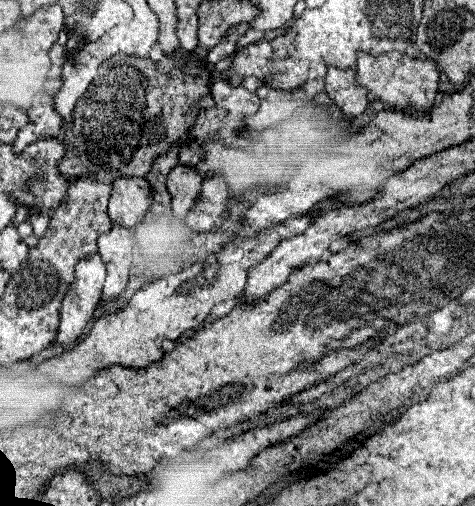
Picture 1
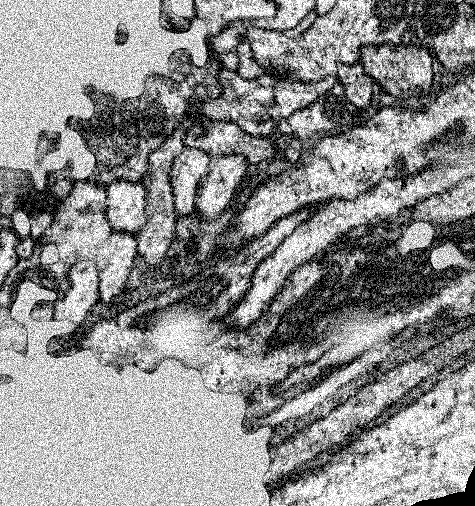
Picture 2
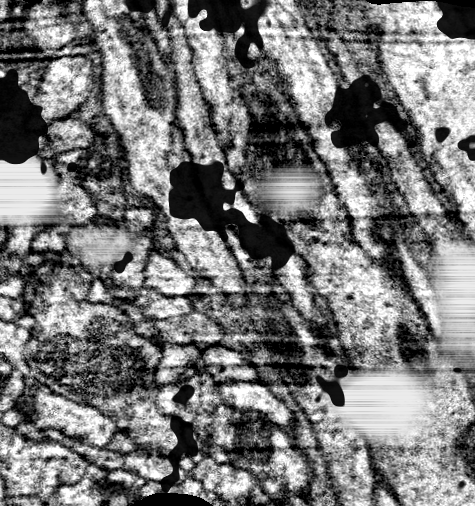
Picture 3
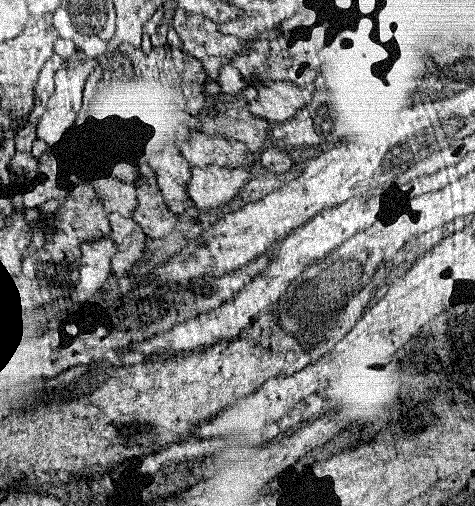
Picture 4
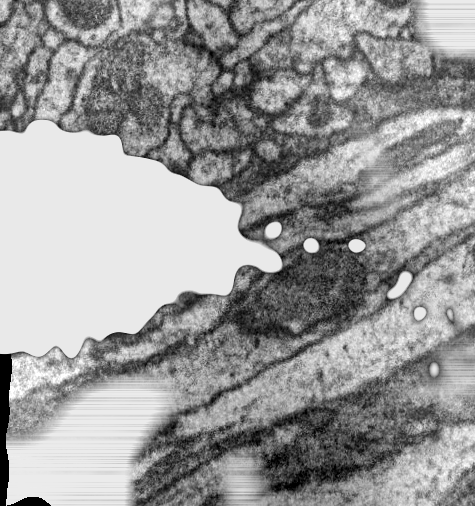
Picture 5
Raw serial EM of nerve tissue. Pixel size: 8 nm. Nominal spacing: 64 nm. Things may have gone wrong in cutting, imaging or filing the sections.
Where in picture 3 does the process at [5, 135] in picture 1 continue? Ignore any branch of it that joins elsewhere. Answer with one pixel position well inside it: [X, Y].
[83, 501]

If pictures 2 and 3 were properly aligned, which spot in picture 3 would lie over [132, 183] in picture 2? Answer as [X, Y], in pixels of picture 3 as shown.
[163, 350]

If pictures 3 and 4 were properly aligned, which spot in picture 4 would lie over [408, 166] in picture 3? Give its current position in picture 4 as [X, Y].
[332, 432]

